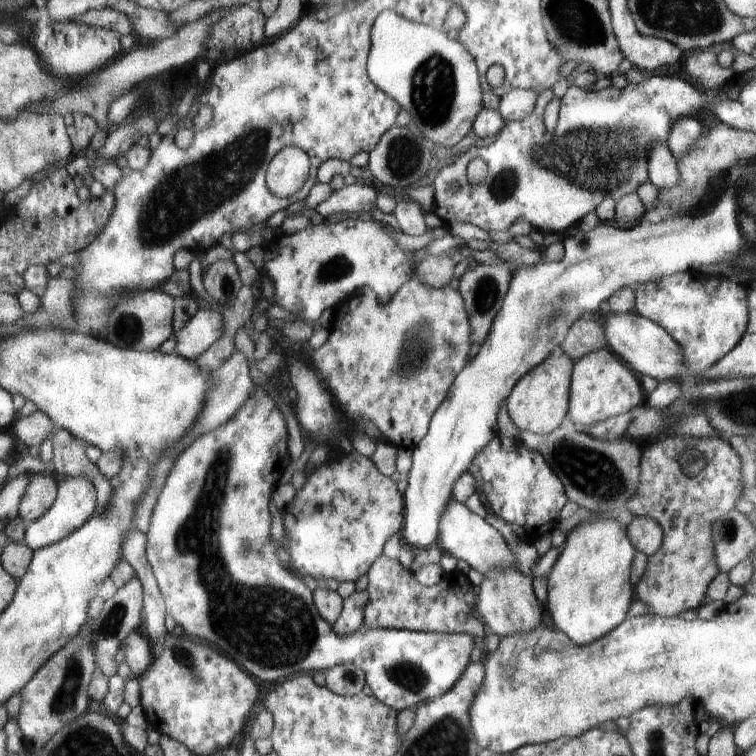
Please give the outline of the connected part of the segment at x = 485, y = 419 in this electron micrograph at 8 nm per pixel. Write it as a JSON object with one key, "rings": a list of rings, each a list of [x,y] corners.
{"rings":[[[733,182],[732,188],[706,215],[686,214],[662,220],[658,224],[640,222],[639,225],[630,229],[620,229],[599,221],[591,232],[583,232],[579,229],[573,236],[566,235],[561,238],[565,250],[565,258],[562,261],[543,261],[538,266],[530,266],[527,269],[511,261],[502,262],[494,251],[487,250],[484,246],[462,242],[460,253],[463,257],[474,259],[478,263],[512,266],[514,276],[509,293],[505,296],[501,311],[493,322],[488,339],[481,344],[474,360],[470,360],[468,366],[462,368],[461,373],[454,380],[453,387],[450,388],[449,396],[446,396],[445,403],[432,414],[426,436],[412,449],[408,488],[405,492],[405,528],[401,537],[403,544],[418,551],[428,549],[428,546],[432,546],[438,540],[438,534],[441,534],[441,528],[438,526],[446,510],[446,504],[453,499],[454,482],[458,480],[458,476],[462,476],[469,470],[474,464],[474,458],[486,448],[490,440],[494,439],[500,406],[504,404],[504,400],[508,399],[508,394],[513,392],[518,380],[528,372],[534,371],[538,364],[550,356],[552,348],[564,342],[566,334],[576,320],[585,315],[593,316],[594,312],[598,312],[600,304],[613,296],[614,292],[618,292],[620,288],[634,289],[636,285],[648,284],[652,280],[658,280],[660,276],[696,271],[702,266],[714,266],[714,264],[724,262],[726,258],[732,258],[736,250],[740,248],[746,250],[740,228],[736,228],[736,222],[738,222],[736,212],[740,212],[740,207],[738,204],[736,208]]]}

